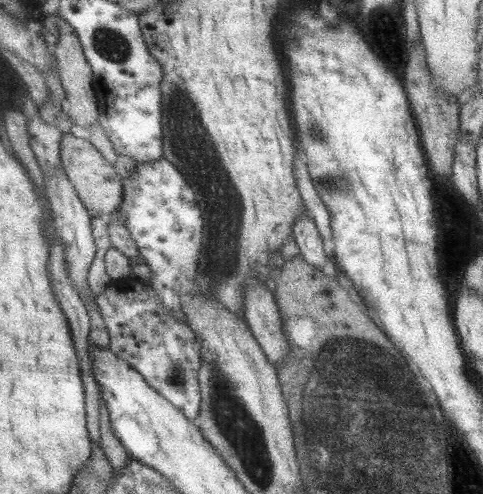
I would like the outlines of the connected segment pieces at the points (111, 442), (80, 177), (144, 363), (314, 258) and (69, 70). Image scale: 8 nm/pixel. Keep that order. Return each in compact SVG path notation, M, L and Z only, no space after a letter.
M101 400L100 416L100 446L104 449L106 459L110 461L115 476L115 473L120 473L126 467L126 463L128 463L128 458L130 457L128 452L122 447L118 436L114 435L114 431L112 431L108 409L103 404L103 400Z
M65 133L63 140L63 166L78 189L84 206L93 217L111 215L118 210L123 200L123 181L118 171L90 143L89 139Z
M134 276L110 282L104 293L95 296L95 302L109 330L109 349L140 371L147 383L186 418L192 420L199 416L198 373L202 353L195 332L168 314L157 294L147 290L144 280Z
M305 207L305 212L297 216L297 223L292 228L296 244L300 248L301 257L314 268L322 268L326 262L322 237L320 236L314 219Z
M57 12L46 16L55 16L56 24L60 27L60 41L55 45L57 47L55 54L61 68L61 79L68 94L67 106L69 116L71 116L74 124L84 126L84 128L88 129L93 122L99 122L101 106L97 88L95 87L93 72L84 54L83 42L76 29L74 29L74 26L70 25L66 19L57 16Z

